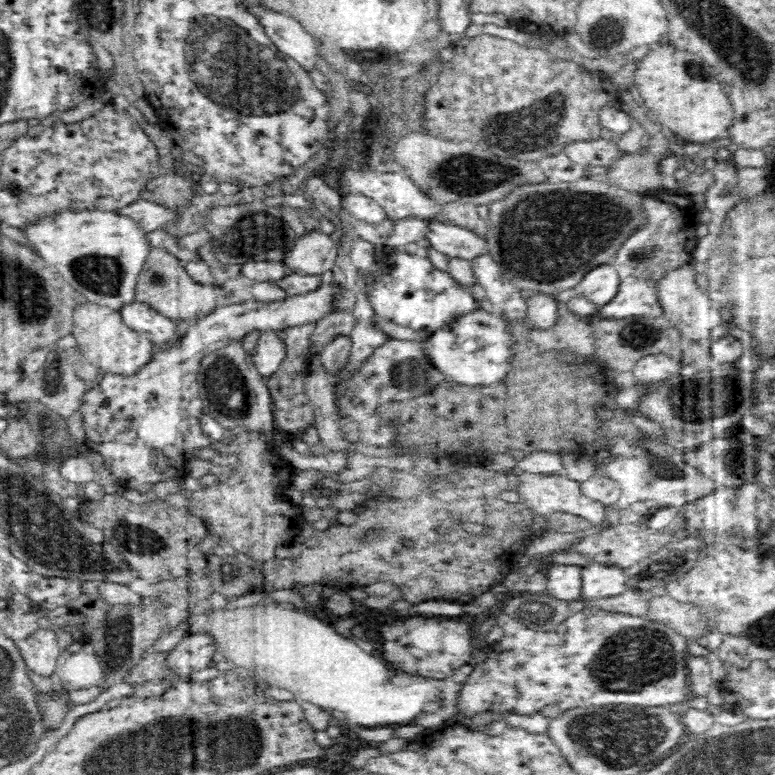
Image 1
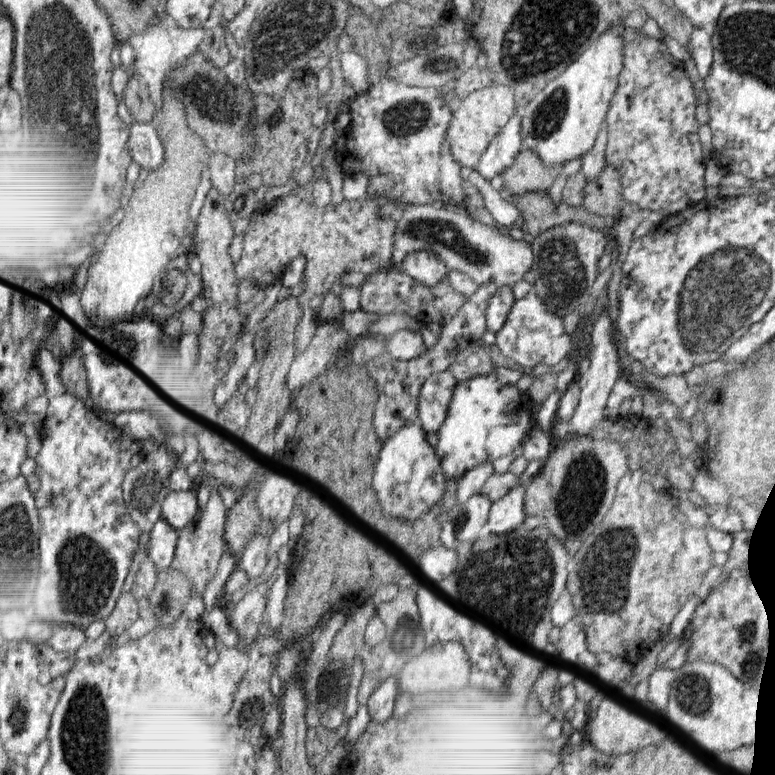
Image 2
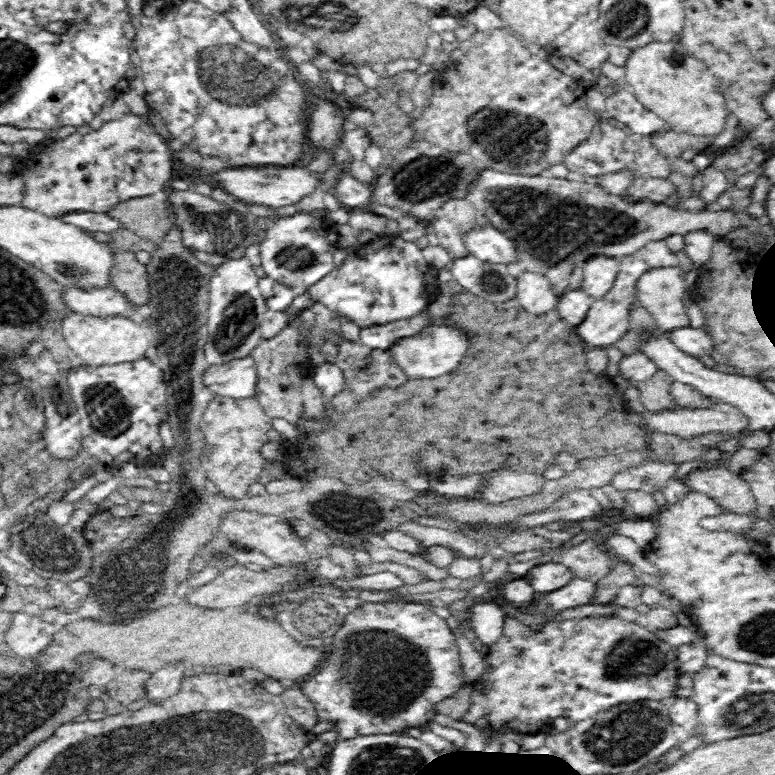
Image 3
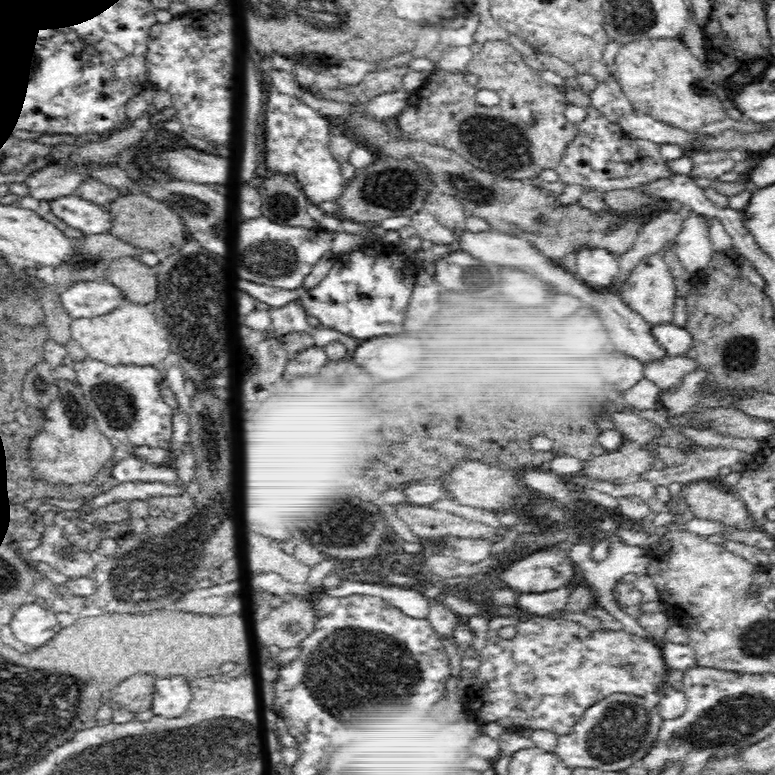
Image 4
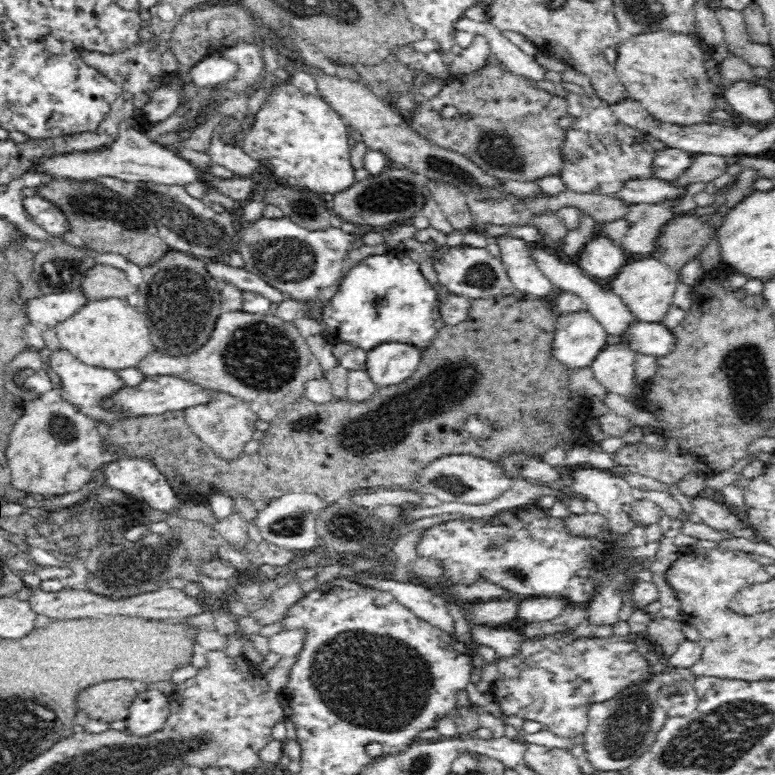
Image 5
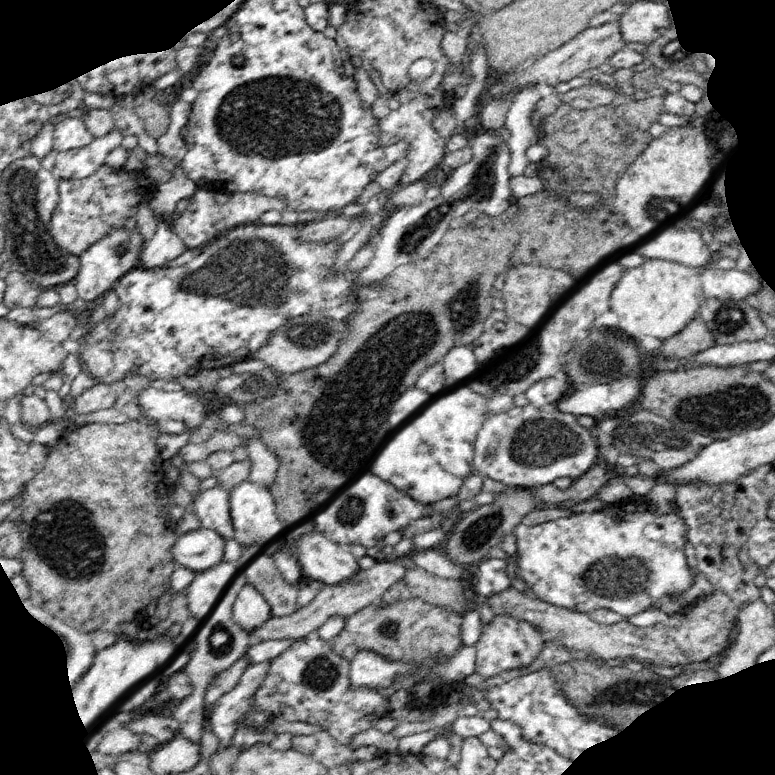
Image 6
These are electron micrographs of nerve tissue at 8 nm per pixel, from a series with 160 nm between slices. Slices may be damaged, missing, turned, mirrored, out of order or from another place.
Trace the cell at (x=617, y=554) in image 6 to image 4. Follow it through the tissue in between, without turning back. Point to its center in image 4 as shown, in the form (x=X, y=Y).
(x=296, y=141)

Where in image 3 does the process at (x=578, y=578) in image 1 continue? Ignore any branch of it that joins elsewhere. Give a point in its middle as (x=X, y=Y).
(x=548, y=578)

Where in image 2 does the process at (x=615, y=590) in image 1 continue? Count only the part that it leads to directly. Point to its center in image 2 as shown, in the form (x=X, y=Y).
(x=162, y=542)

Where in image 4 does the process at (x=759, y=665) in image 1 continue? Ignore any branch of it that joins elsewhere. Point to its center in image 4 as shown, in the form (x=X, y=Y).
(x=726, y=710)

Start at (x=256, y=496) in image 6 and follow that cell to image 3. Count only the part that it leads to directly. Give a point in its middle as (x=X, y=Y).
(x=609, y=318)

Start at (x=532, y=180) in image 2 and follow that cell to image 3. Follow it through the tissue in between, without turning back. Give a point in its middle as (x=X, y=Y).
(x=130, y=277)

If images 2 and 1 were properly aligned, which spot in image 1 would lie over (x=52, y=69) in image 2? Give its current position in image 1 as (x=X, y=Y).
(x=123, y=769)

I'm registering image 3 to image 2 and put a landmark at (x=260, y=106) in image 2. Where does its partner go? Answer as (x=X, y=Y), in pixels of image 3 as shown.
(x=123, y=557)

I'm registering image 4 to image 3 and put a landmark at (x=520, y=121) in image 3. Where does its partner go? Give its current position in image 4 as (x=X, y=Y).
(x=512, y=121)

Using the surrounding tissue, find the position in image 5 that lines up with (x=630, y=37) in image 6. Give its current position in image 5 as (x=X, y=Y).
(x=16, y=602)

